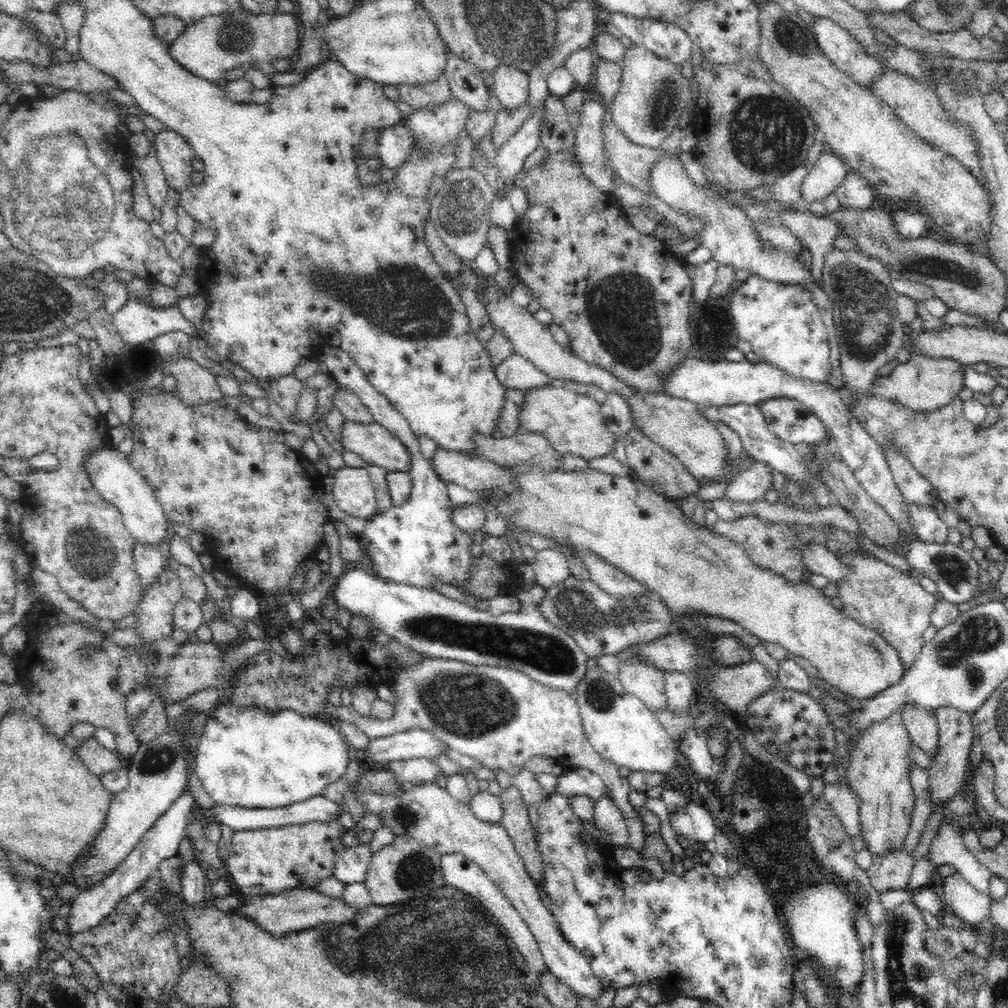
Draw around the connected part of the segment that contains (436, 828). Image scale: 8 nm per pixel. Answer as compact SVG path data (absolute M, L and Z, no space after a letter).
M434 782L405 783L405 788L396 797L364 793L356 795L356 798L358 803L365 805L365 815L380 815L382 826L391 828L394 836L408 835L424 846L432 847L432 850L441 855L458 853L474 861L524 919L538 943L549 971L578 997L586 996L594 1001L607 991L608 987L595 977L591 962L570 945L557 928L552 913L541 901L541 894L532 876L527 873L523 860L501 822L486 822L476 818L469 805L458 802L448 790L440 788Z

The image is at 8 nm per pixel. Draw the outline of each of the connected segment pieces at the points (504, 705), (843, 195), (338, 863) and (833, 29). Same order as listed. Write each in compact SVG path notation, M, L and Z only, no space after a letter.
M432 657L411 669L402 670L396 674L395 681L387 686L396 696L396 703L392 704L394 716L390 720L373 716L364 718L352 704L335 707L326 702L324 711L338 720L353 723L370 738L386 738L412 729L432 731L436 737L448 743L452 750L477 760L479 767L501 768L513 775L525 768L524 764L530 756L546 756L564 762L572 762L574 758L574 766L588 768L602 777L624 816L631 847L641 856L648 853L643 848L646 840L644 822L629 802L630 784L618 773L619 766L616 763L604 759L592 747L584 733L578 703L571 694L547 688L513 668L474 665Z
M850 172L840 187L835 190L840 206L852 207L852 209L865 209L872 206L875 190L867 184L864 178Z
M360 842L356 846L346 847L336 857L332 876L345 885L364 882L373 854L368 843Z
M815 17L813 34L816 35L818 49L832 65L868 90L885 71L878 57L864 52L854 36L850 36L848 31L840 28L832 19Z

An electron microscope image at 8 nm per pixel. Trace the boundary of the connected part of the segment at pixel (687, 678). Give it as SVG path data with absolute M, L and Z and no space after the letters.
M692 671L666 672L665 691L667 694L667 710L672 714L682 714L688 710L695 690L692 686Z

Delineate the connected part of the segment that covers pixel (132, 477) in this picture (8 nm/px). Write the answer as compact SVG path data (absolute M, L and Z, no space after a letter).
M96 448L84 456L84 467L96 491L104 500L116 506L123 515L123 524L136 544L162 544L166 538L168 520L162 505L156 500L152 487L130 464L129 457L115 448Z

